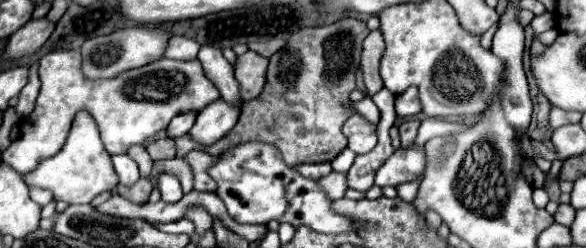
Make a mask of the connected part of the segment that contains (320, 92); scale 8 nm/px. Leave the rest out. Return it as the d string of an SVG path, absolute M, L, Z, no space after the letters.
M342 17L324 27L302 27L302 31L292 33L286 45L270 57L266 85L256 99L242 105L242 115L234 129L212 147L200 147L190 133L176 137L176 157L184 157L192 149L216 157L238 143L262 141L276 145L290 167L302 163L330 163L346 149L340 127L354 113L348 103L350 93L356 89L358 49L362 49L364 33L368 35L370 31L366 23L356 17Z

